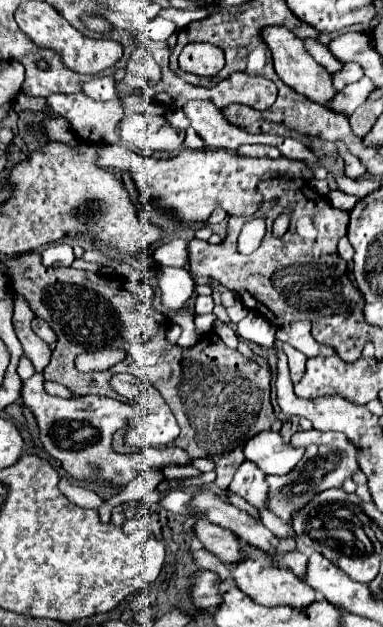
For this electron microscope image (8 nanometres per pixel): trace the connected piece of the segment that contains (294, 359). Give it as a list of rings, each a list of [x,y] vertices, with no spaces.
[[[281,344],[285,354],[289,356],[289,370],[291,370],[291,380],[293,378],[301,378],[301,374],[305,374],[305,362],[307,362],[307,356],[299,350],[295,350],[291,344]]]

